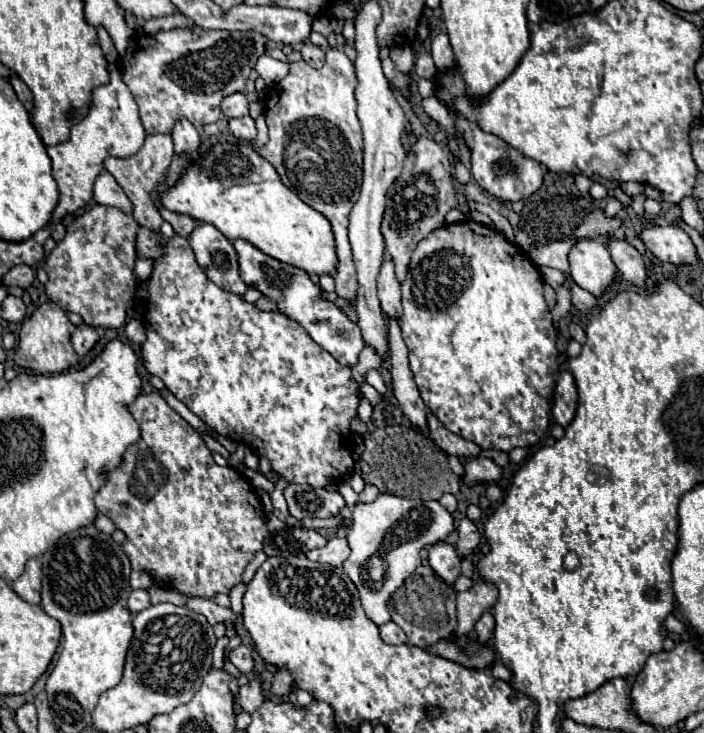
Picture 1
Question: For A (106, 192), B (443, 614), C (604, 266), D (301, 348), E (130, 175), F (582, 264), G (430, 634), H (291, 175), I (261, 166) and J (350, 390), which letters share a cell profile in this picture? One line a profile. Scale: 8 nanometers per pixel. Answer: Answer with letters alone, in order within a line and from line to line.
A
B G
C F
D J
E
H
I

